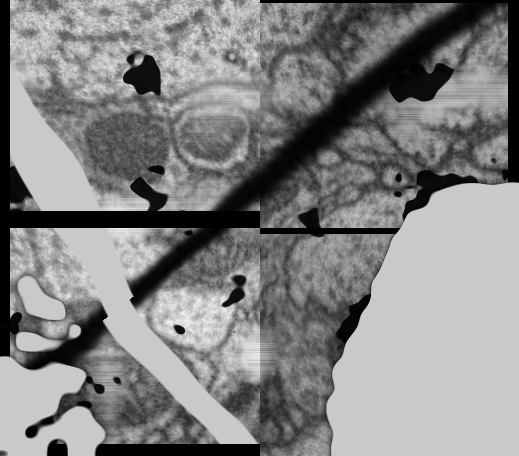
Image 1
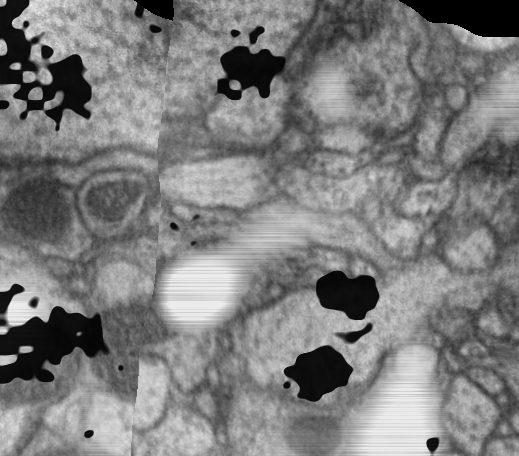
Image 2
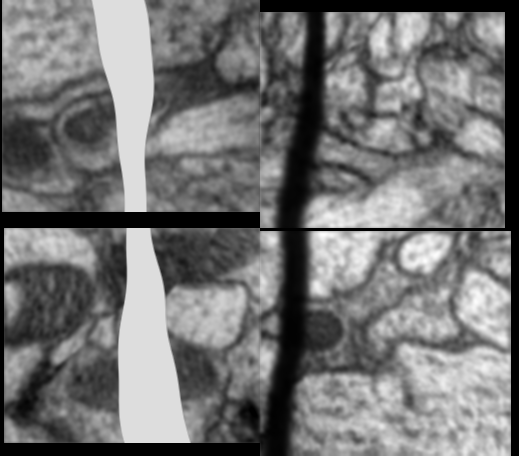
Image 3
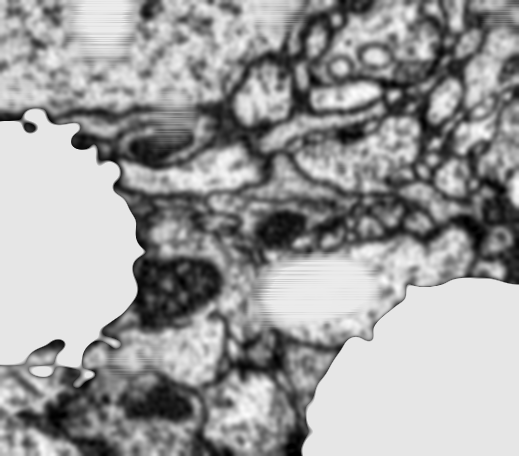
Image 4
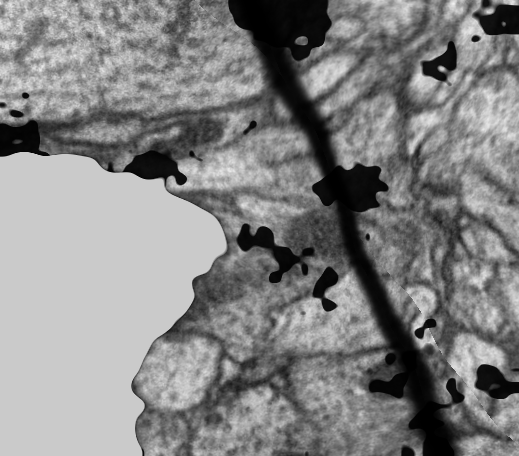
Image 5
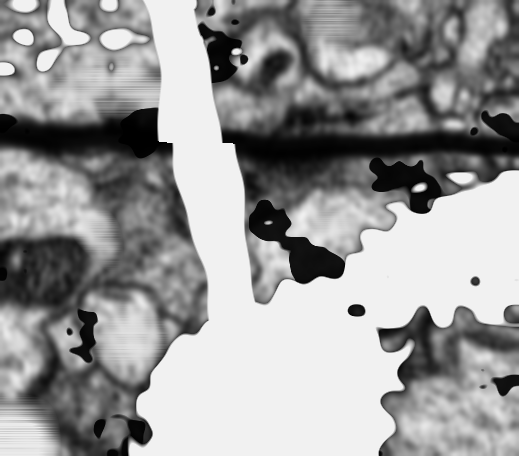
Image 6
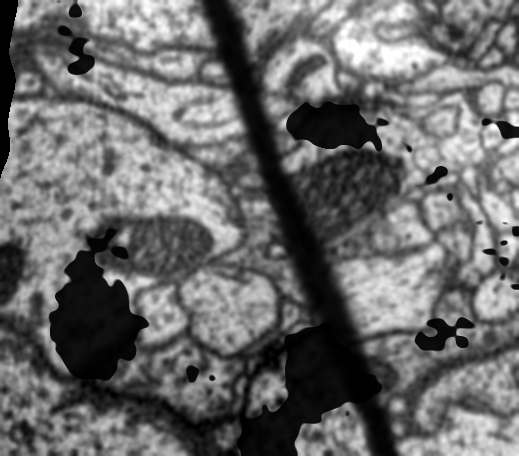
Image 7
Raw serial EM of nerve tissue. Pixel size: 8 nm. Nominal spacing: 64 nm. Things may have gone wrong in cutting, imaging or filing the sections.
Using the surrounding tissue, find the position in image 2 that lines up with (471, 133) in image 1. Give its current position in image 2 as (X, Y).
(441, 222)

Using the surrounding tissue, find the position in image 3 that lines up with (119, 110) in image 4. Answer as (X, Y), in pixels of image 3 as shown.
(55, 89)

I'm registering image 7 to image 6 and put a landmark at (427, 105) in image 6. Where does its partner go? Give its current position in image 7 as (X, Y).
(470, 105)

